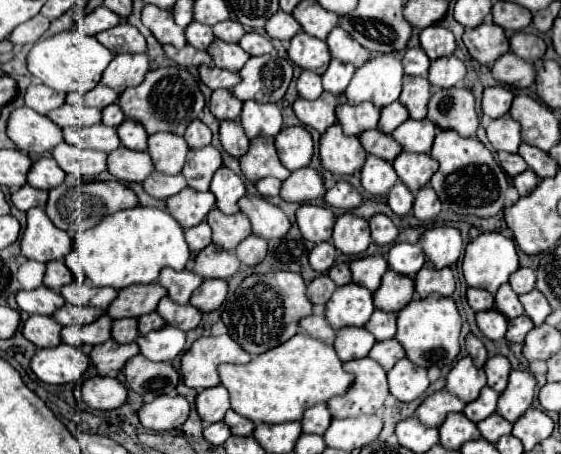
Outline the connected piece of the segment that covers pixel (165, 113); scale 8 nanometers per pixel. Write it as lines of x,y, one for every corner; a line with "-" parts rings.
162,67
162,69
148,71
144,83
140,83
138,87
130,87
124,93
120,93
118,105
124,111
126,119
134,119
134,121
142,123
146,133
150,133
150,135
158,133
158,131
184,135
186,127
204,109
204,97
198,89
198,83
186,69

